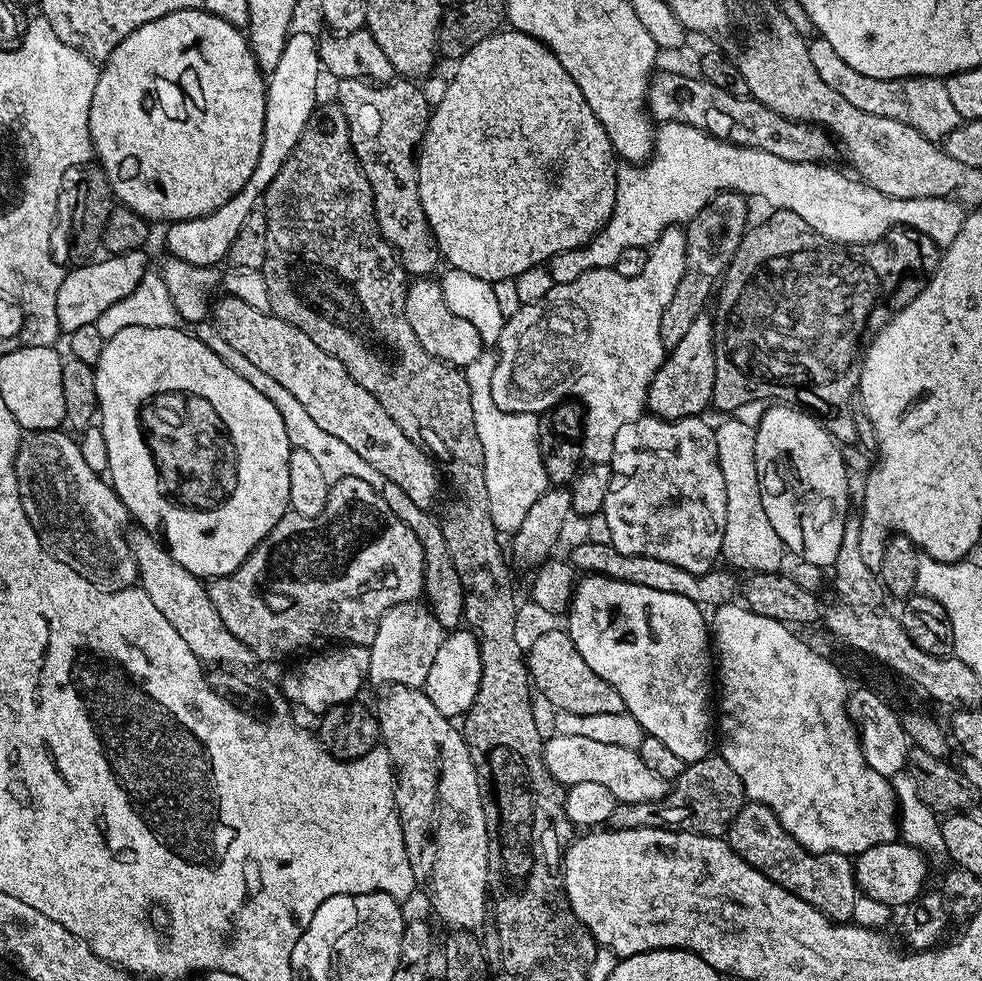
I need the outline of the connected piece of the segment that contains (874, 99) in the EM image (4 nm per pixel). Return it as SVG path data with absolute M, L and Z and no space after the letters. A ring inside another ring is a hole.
M819 38L808 40L808 53L814 70L822 77L826 86L831 86L846 102L858 106L858 110L866 110L866 114L878 114L878 118L894 118L894 122L906 122L906 126L914 126L918 134L927 140L937 142L951 137L952 131L960 125L962 117L954 102L946 91L944 80L939 76L907 76L906 78L866 78L866 74L858 74L854 66L846 66L834 46Z

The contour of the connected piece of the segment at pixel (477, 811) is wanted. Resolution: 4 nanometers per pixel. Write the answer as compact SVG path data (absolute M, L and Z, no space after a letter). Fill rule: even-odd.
M403 686L393 687L380 700L380 708L375 709L376 720L380 724L380 738L382 746L390 754L392 767L394 769L394 787L396 789L396 813L400 815L400 825L404 831L404 845L410 858L410 866L416 875L417 885L428 891L428 900L436 911L436 916L447 927L452 930L480 930L485 927L484 915L490 912L490 889L488 887L488 815L484 809L484 796L480 793L480 783L474 762L470 758L470 750L464 741L463 731L456 728L449 717L444 716L442 711L431 702L423 688L405 688Z

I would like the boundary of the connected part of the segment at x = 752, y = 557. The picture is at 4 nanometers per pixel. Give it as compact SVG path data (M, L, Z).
M740 418L721 419L724 421L714 428L718 462L722 466L722 478L726 478L726 530L722 538L722 560L725 565L741 573L744 571L744 574L778 572L785 567L786 549L762 507L758 470L754 462L756 430L751 423L748 425L746 421L736 419Z

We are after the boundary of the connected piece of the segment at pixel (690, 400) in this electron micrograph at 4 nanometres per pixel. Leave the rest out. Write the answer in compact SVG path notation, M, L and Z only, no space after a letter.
M701 314L694 318L682 342L665 355L663 364L654 374L648 391L647 411L662 420L681 420L687 416L700 416L703 408L712 403L714 394L714 320L711 315Z

